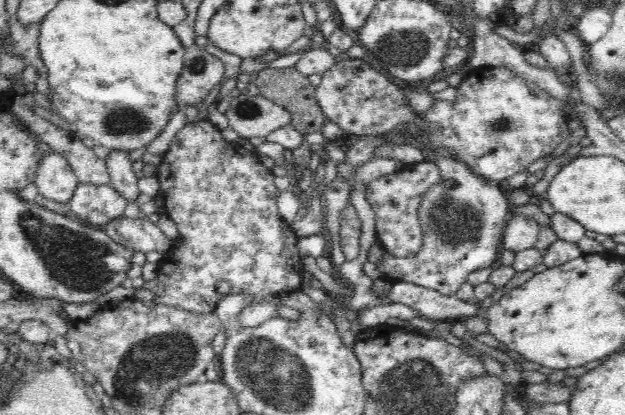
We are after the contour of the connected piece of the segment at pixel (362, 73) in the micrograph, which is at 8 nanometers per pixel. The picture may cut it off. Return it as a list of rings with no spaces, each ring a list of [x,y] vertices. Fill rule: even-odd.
[[[342,56],[321,75],[321,81],[315,92],[317,103],[327,115],[327,119],[339,125],[346,135],[379,136],[392,131],[400,123],[412,123],[418,117],[418,113],[410,108],[402,89],[394,85],[381,69],[374,67],[368,58],[355,59]]]

